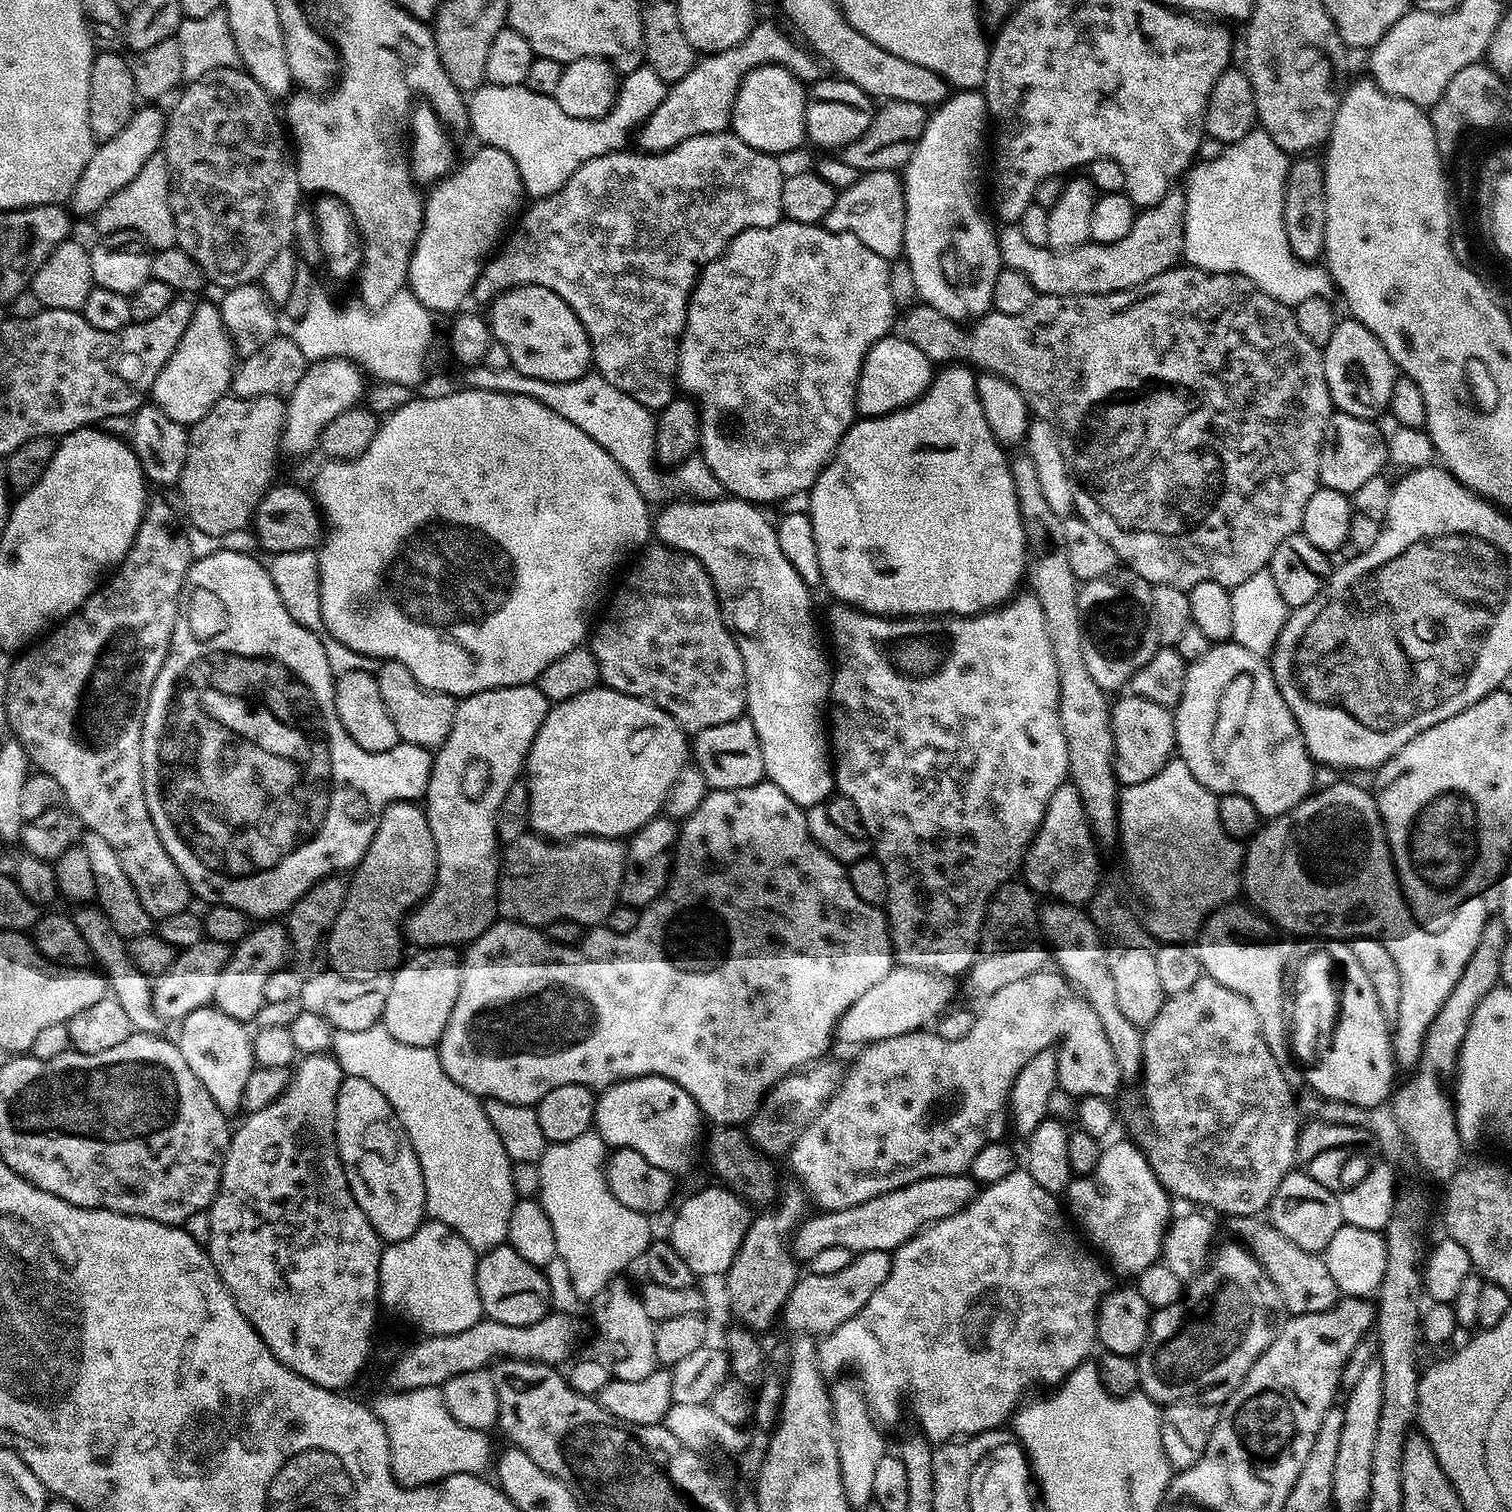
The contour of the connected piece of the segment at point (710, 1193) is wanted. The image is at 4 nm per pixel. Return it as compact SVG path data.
M700 1188L680 1204L672 1220L670 1239L674 1250L682 1254L686 1266L690 1266L693 1277L720 1276L730 1270L750 1223L749 1205L731 1188Z

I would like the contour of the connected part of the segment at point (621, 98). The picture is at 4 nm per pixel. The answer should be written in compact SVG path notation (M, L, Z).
M641 66L623 77L616 93L616 101L612 103L612 109L599 120L583 120L582 118L570 118L562 106L558 106L556 99L550 96L543 96L527 86L494 86L485 83L483 86L471 93L468 100L468 123L471 135L480 139L481 145L497 148L510 158L514 158L514 166L518 166L518 174L524 183L524 191L529 197L539 198L549 196L557 192L567 180L590 158L598 158L607 152L618 152L625 147L624 144L633 139L634 133L641 124L662 106L666 98L669 85L664 83L651 68Z

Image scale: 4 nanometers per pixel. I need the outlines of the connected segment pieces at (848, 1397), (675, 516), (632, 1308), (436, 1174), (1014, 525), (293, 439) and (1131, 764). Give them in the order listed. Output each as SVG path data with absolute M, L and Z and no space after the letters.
M836 1378L831 1381L830 1384L830 1395L832 1398L832 1421L834 1422L834 1438L836 1439L836 1445L838 1446L838 1470L842 1470L842 1490L846 1490L846 1502L850 1502L850 1506L853 1510L862 1510L867 1504L873 1503L872 1491L874 1490L874 1473L878 1467L878 1462L882 1462L882 1458L886 1454L886 1448L884 1448L884 1436L880 1431L882 1431L881 1425L878 1423L875 1416L868 1408L868 1403L864 1397L863 1390L860 1389L859 1383L855 1379L849 1378L849 1380L840 1380L844 1378Z
M735 498L673 500L657 512L660 513L654 516L655 539L702 562L706 574L712 579L720 610L729 628L738 634L746 674L746 716L760 736L767 779L805 810L821 804L834 792L834 764L830 759L830 736L826 731L826 709L832 695L834 664L816 633L813 593L806 582L798 578L798 570L790 566L786 554L782 554L773 521L768 521L757 505Z
M616 1278L608 1285L603 1300L604 1309L600 1312L600 1348L604 1351L602 1359L608 1366L611 1379L638 1382L657 1371L658 1361L654 1354L656 1324L650 1314L646 1314L646 1306L642 1306L637 1289L632 1289L624 1278Z
M383 1023L370 1026L370 1030L333 1031L330 1052L331 1055L335 1056L337 1062L340 1063L340 1068L344 1071L345 1076L366 1078L366 1082L370 1082L370 1086L376 1087L377 1090L382 1090L382 1094L390 1102L392 1109L396 1111L396 1117L399 1118L400 1125L404 1127L404 1133L408 1136L410 1146L418 1158L418 1166L422 1166L422 1178L426 1186L426 1202L424 1203L424 1207L427 1215L431 1219L450 1226L450 1230L458 1233L477 1254L483 1254L492 1248L501 1247L507 1241L508 1227L510 1226L510 1210L515 1206L518 1197L514 1190L514 1182L512 1181L513 1161L508 1159L506 1150L502 1150L502 1142L498 1139L498 1134L494 1130L494 1126L490 1126L490 1118L486 1118L486 1110L484 1109L481 1097L462 1090L462 1086L458 1086L458 1082L454 1082L454 1078L450 1078L450 1074L446 1074L446 1070L442 1070L440 1053L436 1048L406 1046L402 1042L390 1038L390 1034L385 1030Z
M948 366L935 373L932 384L924 392L920 399L912 404L907 404L905 408L900 408L888 416L870 416L857 419L846 430L846 434L840 439L840 444L836 447L836 452L824 469L820 471L819 478L816 479L816 485L812 487L810 506L808 512L812 517L814 526L814 542L818 542L818 566L822 566L822 584L833 597L833 601L841 604L847 604L849 608L858 608L862 612L869 612L872 616L887 616L889 618L931 618L933 616L976 616L979 612L990 612L1000 605L1008 603L1013 596L1017 595L1022 581L1025 579L1024 571L1024 531L1022 530L1022 518L1018 510L1018 498L1014 494L1014 478L1010 474L1010 460L1006 455L1005 449L994 438L990 426L986 422L986 414L982 414L982 402L978 402L978 390L976 389L977 373L968 366Z
M326 358L314 360L302 374L298 386L286 398L284 405L284 433L280 435L280 446L285 457L304 456L320 442L324 427L338 414L357 407L366 391L365 373L350 360Z
M1131 694L1119 697L1120 701L1111 705L1112 737L1114 738L1114 770L1121 785L1146 782L1166 767L1176 752L1176 717L1173 709L1158 706L1158 702L1146 702Z

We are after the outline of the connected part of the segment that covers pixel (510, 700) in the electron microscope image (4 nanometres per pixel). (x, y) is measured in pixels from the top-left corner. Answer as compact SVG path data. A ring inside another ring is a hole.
M519 684L513 688L486 690L473 696L463 697L457 703L456 713L454 714L454 726L450 730L446 742L435 749L432 761L432 773L430 774L430 782L428 783L426 793L426 801L428 800L428 804L426 803L426 815L428 817L428 825L430 826L430 834L434 838L434 846L436 847L436 882L433 884L431 892L408 913L402 925L403 935L406 937L409 945L416 944L412 946L415 946L417 949L434 948L437 946L464 946L471 941L477 940L497 919L502 845L496 839L496 811L498 810L498 806L502 806L502 798L506 798L506 790L510 790L510 786L521 775L528 758L530 746L534 742L534 738L546 718L549 707L550 702L548 699L541 694L539 687L532 684Z

